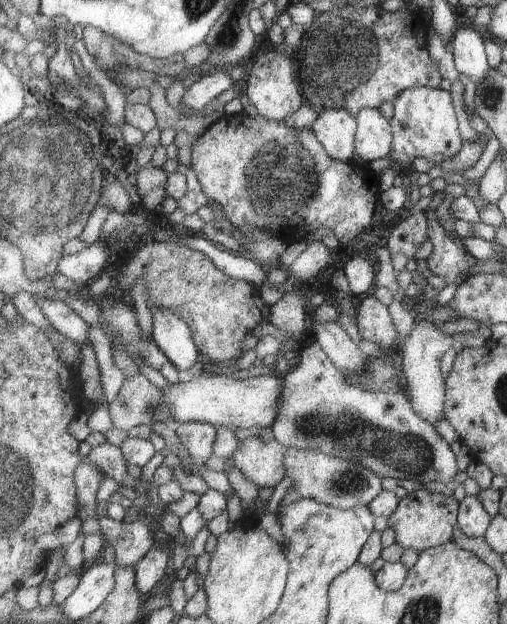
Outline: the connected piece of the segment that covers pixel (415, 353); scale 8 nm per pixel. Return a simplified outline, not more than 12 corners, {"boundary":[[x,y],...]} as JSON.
{"boundary":[[415,320],[398,360],[414,409],[433,424],[445,417],[448,349],[484,347],[474,333]]}

